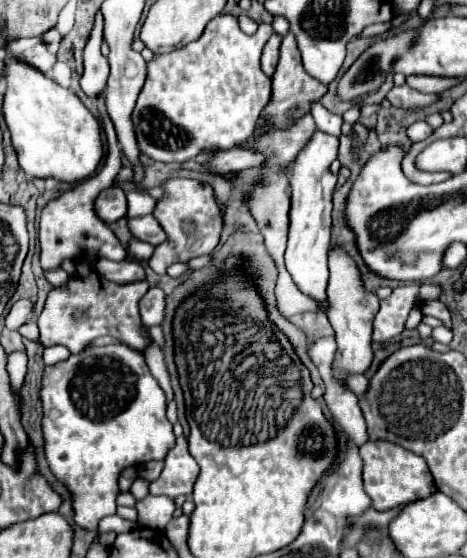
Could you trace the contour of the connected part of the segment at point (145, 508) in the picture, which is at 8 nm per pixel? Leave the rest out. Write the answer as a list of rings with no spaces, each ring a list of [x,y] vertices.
[[[146,496],[136,502],[136,510],[144,526],[162,530],[172,520],[174,506],[166,496]]]

